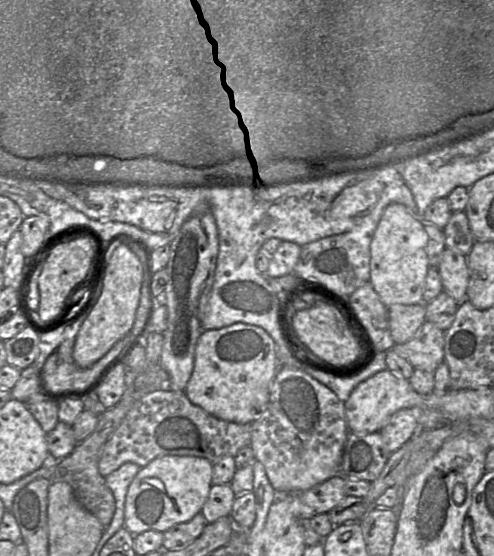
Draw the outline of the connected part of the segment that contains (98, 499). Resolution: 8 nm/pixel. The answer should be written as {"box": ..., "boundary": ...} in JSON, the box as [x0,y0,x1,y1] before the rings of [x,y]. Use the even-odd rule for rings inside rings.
{"box":[49,364,141,528],"boundary":[[[126,364],[125,372],[126,390],[121,400],[114,407],[106,409],[102,414],[99,415],[98,424],[93,433],[89,435],[83,442],[77,444],[69,456],[62,460],[58,460],[59,463],[56,466],[55,472],[51,479],[49,479],[50,484],[54,482],[68,483],[73,489],[76,499],[85,509],[87,509],[99,520],[104,528],[106,528],[111,523],[115,513],[116,503],[112,491],[106,485],[105,477],[103,477],[98,470],[100,454],[106,441],[119,427],[136,401],[138,401],[132,398],[131,393],[134,391],[133,380],[141,373],[134,373],[134,371],[128,368]]]}

